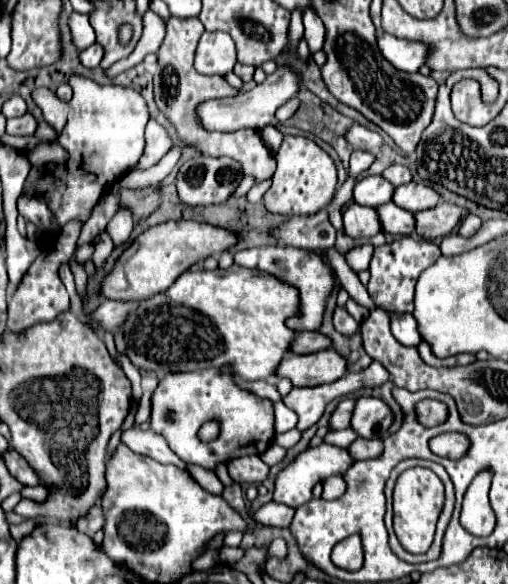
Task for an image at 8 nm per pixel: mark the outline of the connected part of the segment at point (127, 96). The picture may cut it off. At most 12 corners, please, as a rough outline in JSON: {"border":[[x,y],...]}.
{"border":[[71,74],[71,156],[49,208],[85,222],[137,168],[147,104],[133,88]]}

